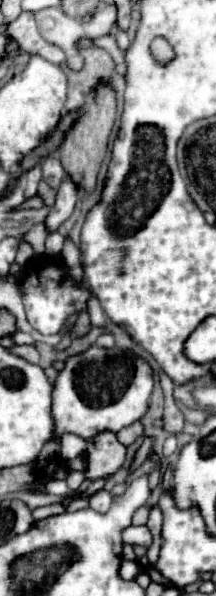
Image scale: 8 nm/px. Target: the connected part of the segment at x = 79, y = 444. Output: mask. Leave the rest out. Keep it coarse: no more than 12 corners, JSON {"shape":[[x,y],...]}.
{"shape":[[74,434],[62,436],[60,456],[76,458],[86,450],[86,442]]}

